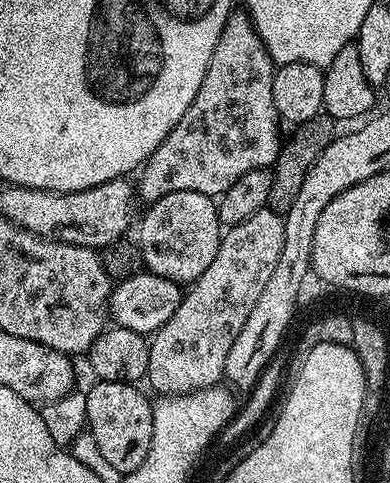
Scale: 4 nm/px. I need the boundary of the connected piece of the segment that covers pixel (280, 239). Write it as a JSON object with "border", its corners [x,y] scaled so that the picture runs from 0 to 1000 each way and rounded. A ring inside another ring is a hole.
{"border":[[[690,429],[646,443],[636,460],[572,478],[544,551],[485,590],[462,634],[451,634],[451,650],[382,698],[372,785],[385,787],[405,816],[469,820],[518,803],[546,803],[572,785],[585,725],[595,725],[605,692],[626,683],[646,634],[656,634],[667,609],[677,609],[677,592],[687,592],[708,542],[718,542],[718,518],[728,518],[728,453]]]}

